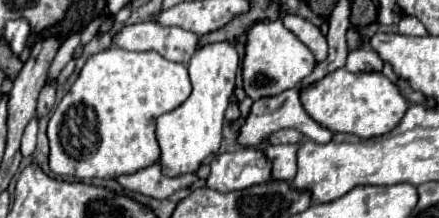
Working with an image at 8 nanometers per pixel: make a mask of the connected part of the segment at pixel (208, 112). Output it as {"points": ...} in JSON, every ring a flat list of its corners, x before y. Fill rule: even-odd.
{"points":[[211,43,211,45,205,45,205,47,195,51,195,55,189,61,189,77,191,77,193,93,189,95,189,99,183,105,179,105,177,109,173,109,173,111,169,111,169,113,165,113,157,119,157,131,155,133,157,133,157,143,161,147,161,157,157,159,157,165,161,165,163,175,177,177,177,175,185,175,185,173,195,173,205,157,215,155,219,151,221,125,223,125,223,117,225,117,229,97,235,89,237,67,239,67,239,55,237,55,237,51,233,49,231,43]]}

